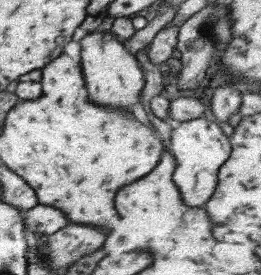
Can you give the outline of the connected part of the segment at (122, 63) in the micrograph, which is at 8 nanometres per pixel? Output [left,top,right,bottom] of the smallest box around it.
[80,29,144,111]

